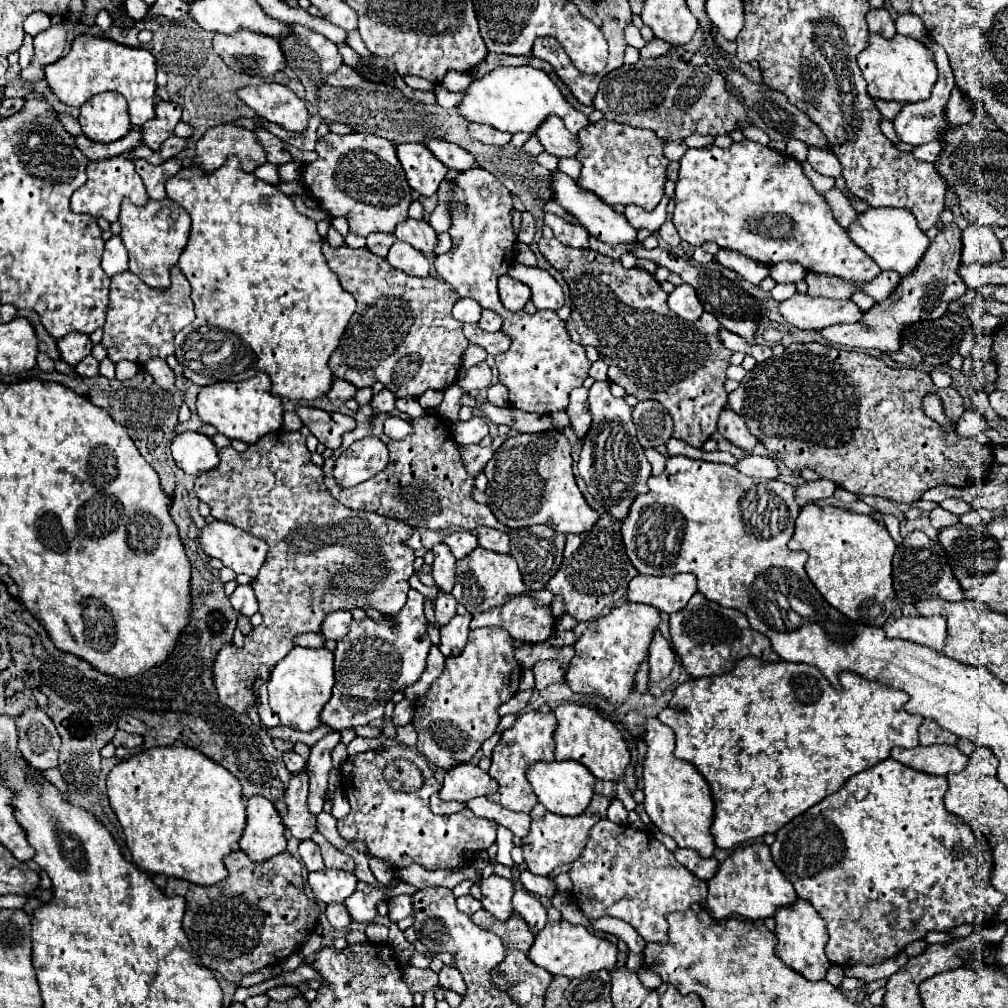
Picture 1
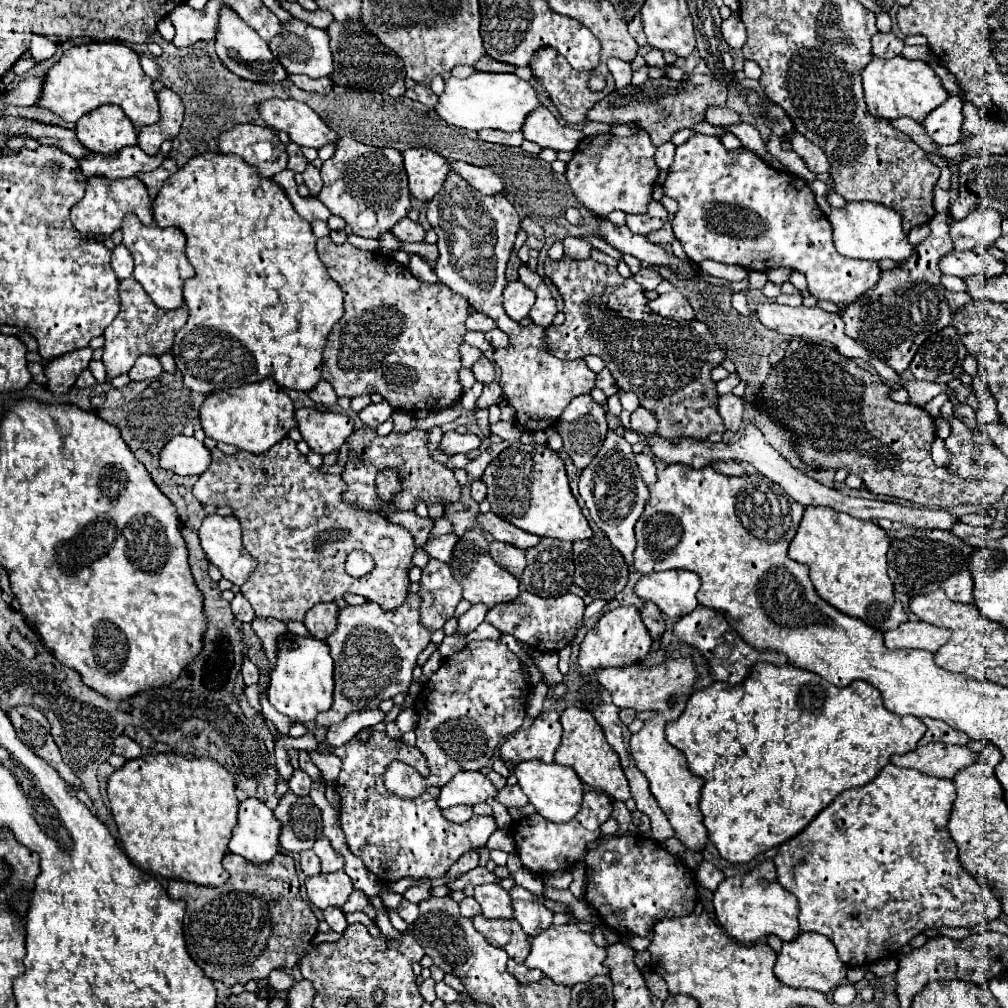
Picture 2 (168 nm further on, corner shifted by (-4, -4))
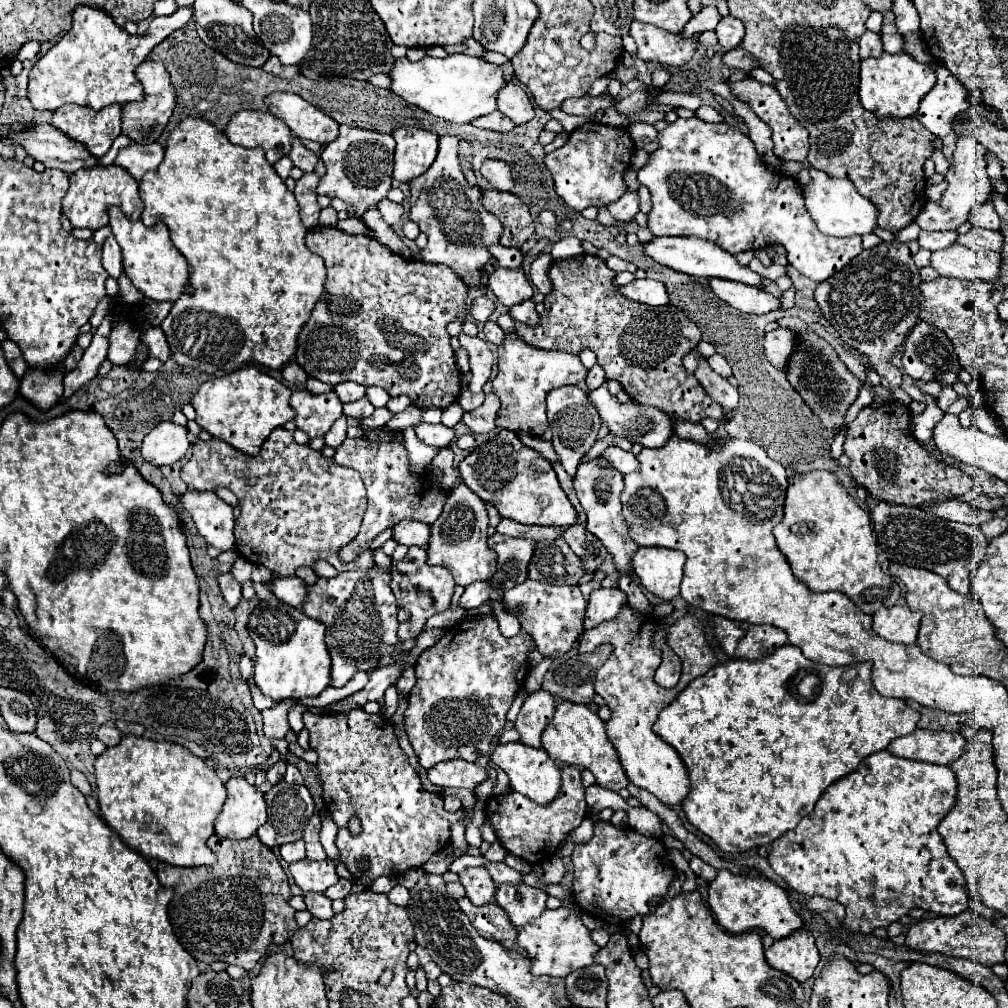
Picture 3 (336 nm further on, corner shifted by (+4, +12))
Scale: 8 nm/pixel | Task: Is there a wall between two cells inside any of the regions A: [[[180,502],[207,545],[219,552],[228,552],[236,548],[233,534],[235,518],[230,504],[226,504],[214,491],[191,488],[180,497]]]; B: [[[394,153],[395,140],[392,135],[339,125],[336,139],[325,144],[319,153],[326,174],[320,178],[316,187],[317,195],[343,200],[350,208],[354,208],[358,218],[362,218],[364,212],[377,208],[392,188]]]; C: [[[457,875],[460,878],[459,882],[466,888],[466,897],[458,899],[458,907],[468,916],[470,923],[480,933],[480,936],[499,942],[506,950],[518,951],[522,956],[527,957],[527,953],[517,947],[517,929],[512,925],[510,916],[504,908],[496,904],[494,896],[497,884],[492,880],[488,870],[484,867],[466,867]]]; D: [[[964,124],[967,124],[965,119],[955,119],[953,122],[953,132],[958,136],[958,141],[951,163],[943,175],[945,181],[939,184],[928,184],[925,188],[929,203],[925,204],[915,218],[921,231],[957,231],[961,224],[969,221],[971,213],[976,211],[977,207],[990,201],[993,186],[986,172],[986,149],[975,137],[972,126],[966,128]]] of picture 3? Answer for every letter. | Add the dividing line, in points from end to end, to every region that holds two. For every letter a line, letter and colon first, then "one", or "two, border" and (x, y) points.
A: one
B: one
C: two, border (466, 896), (476, 905), (494, 901)
D: two, border (945, 181), (947, 185), (941, 197), (935, 202), (929, 202)

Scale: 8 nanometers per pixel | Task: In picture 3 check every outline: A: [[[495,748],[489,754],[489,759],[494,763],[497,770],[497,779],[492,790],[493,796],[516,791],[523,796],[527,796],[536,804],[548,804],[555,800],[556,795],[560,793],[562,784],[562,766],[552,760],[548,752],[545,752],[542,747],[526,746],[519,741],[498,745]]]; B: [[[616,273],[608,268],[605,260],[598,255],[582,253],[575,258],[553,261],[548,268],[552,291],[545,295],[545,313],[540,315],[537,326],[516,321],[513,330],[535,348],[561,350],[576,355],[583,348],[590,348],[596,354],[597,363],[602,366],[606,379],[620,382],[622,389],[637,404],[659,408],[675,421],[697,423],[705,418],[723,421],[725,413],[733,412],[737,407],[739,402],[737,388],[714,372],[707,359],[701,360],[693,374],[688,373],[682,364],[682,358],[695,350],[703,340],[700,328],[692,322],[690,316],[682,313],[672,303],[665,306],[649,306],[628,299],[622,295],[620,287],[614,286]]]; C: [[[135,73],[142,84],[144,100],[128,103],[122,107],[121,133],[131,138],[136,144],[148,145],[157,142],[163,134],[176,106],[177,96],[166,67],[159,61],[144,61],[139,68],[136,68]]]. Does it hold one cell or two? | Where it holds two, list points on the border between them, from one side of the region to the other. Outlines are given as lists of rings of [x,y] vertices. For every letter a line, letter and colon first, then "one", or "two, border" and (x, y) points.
A: two, border (496, 768), (499, 767), (506, 774), (509, 779), (508, 785), (512, 790)
B: two, border (693, 373), (703, 387), (703, 390), (724, 413)
C: one

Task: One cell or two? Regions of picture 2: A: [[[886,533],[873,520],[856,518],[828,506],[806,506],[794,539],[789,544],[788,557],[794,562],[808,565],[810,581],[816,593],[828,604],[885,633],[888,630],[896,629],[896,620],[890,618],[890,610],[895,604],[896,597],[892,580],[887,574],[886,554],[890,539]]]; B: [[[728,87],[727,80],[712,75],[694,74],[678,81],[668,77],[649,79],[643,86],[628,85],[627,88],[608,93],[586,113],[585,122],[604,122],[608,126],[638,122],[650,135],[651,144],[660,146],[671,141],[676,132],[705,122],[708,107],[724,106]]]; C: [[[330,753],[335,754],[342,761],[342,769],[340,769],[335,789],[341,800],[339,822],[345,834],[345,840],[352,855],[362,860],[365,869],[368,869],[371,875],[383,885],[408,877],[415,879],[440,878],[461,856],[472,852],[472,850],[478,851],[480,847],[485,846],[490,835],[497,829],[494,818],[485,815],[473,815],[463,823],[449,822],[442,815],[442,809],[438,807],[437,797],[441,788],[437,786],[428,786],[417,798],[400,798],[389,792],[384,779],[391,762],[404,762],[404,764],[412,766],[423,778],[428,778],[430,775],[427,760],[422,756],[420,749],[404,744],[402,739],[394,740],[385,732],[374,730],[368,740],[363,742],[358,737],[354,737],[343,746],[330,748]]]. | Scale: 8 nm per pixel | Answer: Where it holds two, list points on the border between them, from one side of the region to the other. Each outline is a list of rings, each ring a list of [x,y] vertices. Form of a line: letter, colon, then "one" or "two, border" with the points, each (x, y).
A: one
B: one
C: one

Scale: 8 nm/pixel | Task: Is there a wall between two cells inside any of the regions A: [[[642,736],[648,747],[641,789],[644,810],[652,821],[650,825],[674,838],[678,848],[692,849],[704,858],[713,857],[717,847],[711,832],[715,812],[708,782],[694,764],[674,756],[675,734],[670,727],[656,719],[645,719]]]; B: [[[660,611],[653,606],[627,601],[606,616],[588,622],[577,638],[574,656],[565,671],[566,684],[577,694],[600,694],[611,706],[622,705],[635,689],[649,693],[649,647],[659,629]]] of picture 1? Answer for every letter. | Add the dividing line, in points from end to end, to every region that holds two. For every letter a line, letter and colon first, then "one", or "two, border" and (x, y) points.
A: one
B: two, border (647, 657), (637, 667), (635, 674), (636, 688)

